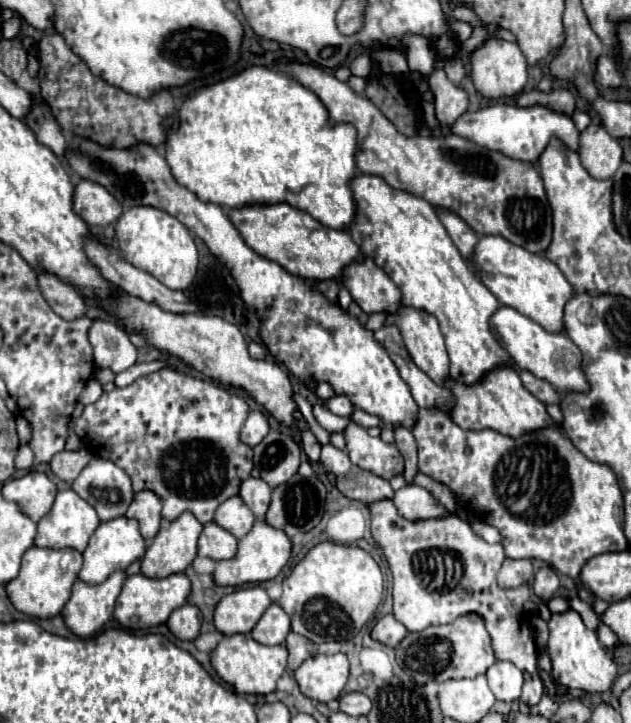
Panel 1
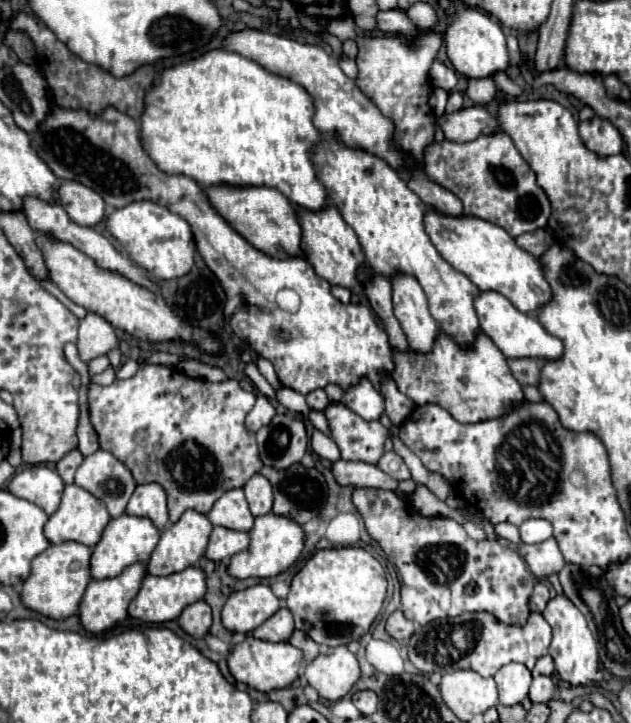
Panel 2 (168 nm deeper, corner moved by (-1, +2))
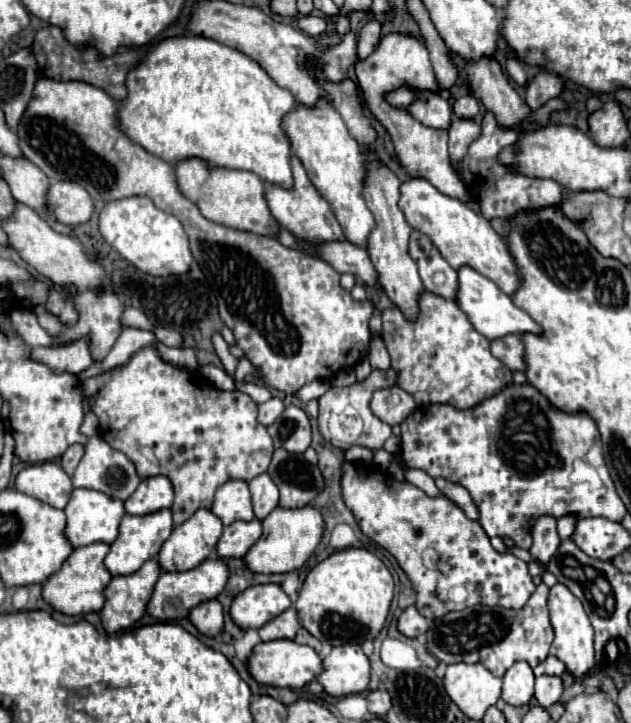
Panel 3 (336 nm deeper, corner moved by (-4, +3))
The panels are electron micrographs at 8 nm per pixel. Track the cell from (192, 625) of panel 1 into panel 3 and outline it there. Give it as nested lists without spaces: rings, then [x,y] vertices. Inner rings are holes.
[[[217,599],[199,603],[197,607],[191,609],[189,619],[201,635],[215,637],[223,629],[223,607]]]

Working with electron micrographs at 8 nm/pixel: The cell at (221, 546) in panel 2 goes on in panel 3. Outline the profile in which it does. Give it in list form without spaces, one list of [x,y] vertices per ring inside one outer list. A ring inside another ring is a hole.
[[[235,521],[223,529],[217,543],[219,557],[245,557],[249,547],[261,537],[261,521]]]

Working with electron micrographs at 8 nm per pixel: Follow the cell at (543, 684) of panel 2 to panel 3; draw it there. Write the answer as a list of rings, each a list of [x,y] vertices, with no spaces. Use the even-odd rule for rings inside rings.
[[[541,675],[535,679],[535,699],[539,701],[541,707],[549,707],[557,703],[561,693],[563,693],[563,683],[559,677]]]

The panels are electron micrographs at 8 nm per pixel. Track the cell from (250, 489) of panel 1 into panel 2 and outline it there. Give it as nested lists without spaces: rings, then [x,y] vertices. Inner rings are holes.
[[[254,474],[246,482],[244,494],[248,500],[250,512],[254,516],[262,516],[262,514],[268,514],[272,510],[272,486],[262,474]]]

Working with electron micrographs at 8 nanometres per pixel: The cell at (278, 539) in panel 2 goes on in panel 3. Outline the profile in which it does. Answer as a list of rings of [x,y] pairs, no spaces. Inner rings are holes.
[[[275,507],[261,523],[263,523],[261,539],[243,557],[245,567],[253,573],[287,573],[299,569],[315,551],[323,535],[323,517],[313,507],[307,509]]]

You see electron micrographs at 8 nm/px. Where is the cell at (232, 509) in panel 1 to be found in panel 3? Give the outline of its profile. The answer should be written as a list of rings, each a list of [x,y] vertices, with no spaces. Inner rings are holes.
[[[227,481],[215,493],[215,501],[211,511],[221,519],[223,525],[231,525],[235,521],[253,521],[251,497],[245,481]]]

